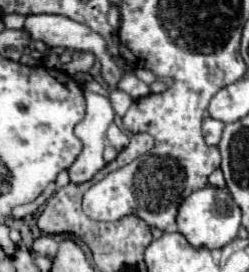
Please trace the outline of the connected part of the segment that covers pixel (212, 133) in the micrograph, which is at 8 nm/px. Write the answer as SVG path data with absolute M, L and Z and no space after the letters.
M205 117L203 119L203 137L207 145L217 145L221 139L221 131L223 131L223 123L213 119L213 117Z

